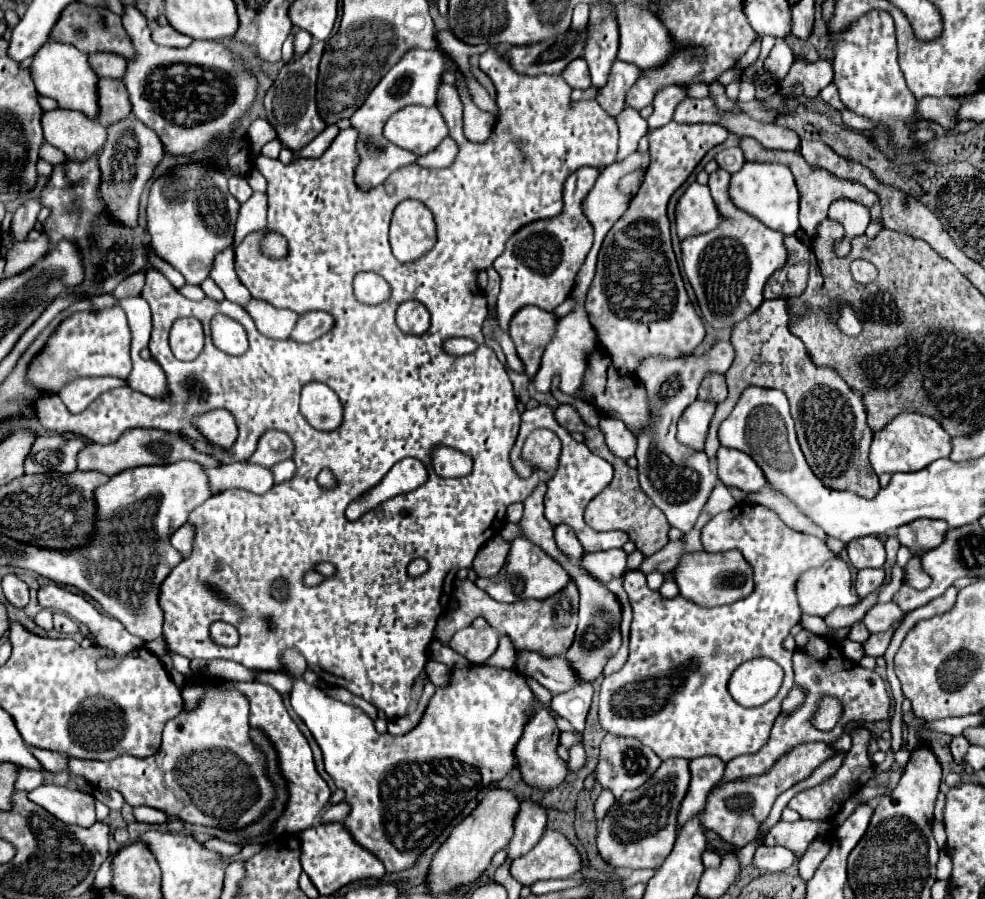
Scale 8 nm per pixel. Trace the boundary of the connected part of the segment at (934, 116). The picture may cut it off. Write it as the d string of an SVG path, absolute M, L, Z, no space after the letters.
M920 98L916 100L916 114L920 114L920 118L942 124L944 128L954 128L956 122L950 112L958 106L960 104L956 98Z

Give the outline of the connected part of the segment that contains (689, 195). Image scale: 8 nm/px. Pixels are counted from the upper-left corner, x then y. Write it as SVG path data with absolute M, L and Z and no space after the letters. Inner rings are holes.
M698 182L690 184L676 206L676 230L678 238L684 240L694 234L704 234L722 222L722 214L710 196L708 186Z

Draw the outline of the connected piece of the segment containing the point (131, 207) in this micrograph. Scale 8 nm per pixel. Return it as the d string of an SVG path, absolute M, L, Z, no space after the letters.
M136 116L124 118L108 128L108 140L102 148L102 154L98 156L98 166L102 170L100 198L104 198L108 210L112 210L112 218L116 218L116 222L128 222L128 226L138 226L138 206L142 190L152 178L154 168L160 164L162 156L162 142Z

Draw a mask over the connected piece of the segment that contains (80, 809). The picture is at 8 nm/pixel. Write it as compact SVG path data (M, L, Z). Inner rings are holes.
M44 784L28 792L28 800L40 804L44 810L48 810L52 816L66 824L92 826L96 822L94 796L80 790Z

